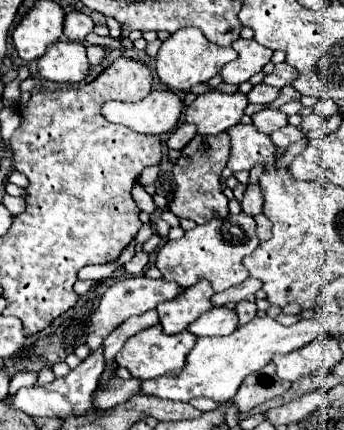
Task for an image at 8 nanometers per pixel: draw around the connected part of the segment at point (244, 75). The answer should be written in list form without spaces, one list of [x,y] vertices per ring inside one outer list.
[[[239,37],[237,41],[231,43],[231,47],[239,53],[239,57],[221,69],[223,81],[231,83],[231,85],[241,85],[241,83],[249,81],[255,73],[259,73],[263,69],[265,63],[269,63],[269,59],[273,55],[271,49],[259,45],[255,39]]]

